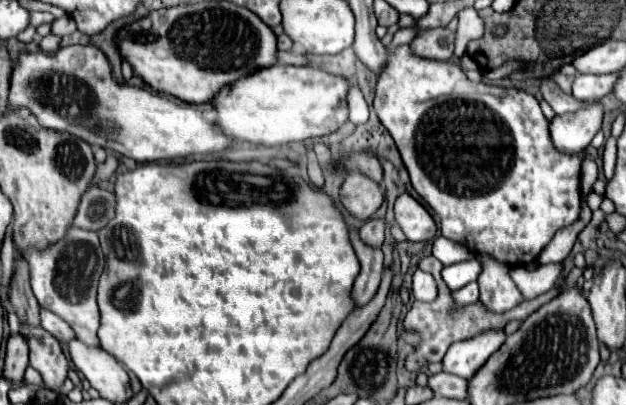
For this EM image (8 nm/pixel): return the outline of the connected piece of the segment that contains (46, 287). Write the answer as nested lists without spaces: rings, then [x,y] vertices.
[[[70,227],[68,235],[50,245],[44,251],[30,251],[28,253],[28,265],[30,265],[30,277],[32,277],[32,291],[40,303],[40,307],[46,307],[60,315],[76,333],[76,337],[84,345],[100,347],[100,341],[96,337],[96,331],[100,327],[100,313],[96,307],[96,291],[100,275],[106,267],[106,257],[100,249],[98,235],[92,231]]]

